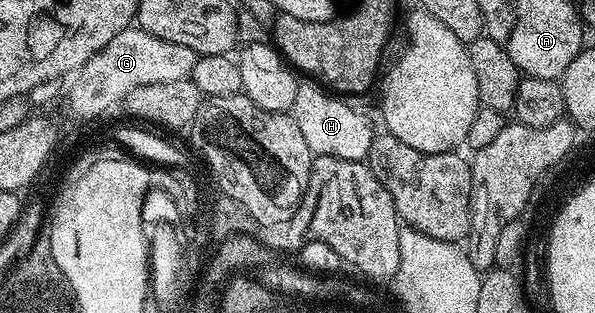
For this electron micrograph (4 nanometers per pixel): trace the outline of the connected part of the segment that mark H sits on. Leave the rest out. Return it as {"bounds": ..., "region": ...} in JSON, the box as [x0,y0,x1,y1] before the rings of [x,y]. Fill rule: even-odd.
{"bounds":[292,82,376,161],"region":[[[299,82],[292,114],[296,125],[300,125],[300,134],[304,136],[304,141],[308,141],[308,149],[314,155],[331,155],[359,161],[369,156],[376,128],[350,103],[353,102],[331,93],[317,82]]]}

